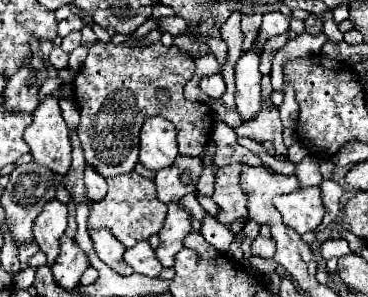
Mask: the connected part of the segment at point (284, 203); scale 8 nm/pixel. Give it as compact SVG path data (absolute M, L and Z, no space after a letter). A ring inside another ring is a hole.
M299 187L293 193L277 195L273 203L283 217L283 223L295 229L299 235L315 231L325 215L319 187Z

